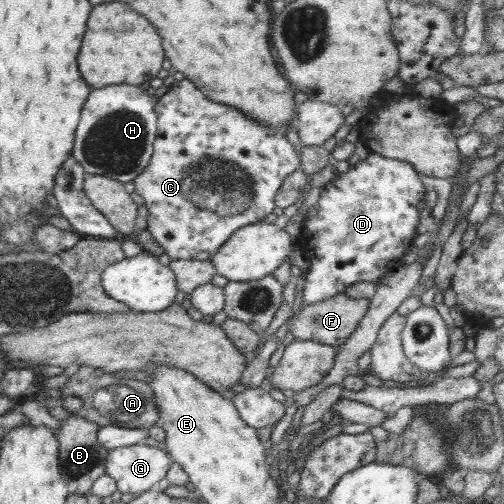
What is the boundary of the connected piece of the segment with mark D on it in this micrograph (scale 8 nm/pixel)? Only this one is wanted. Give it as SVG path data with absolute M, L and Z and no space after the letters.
M369 153L364 160L350 166L346 173L339 174L336 181L324 185L320 192L320 200L318 204L316 204L316 206L310 206L307 210L307 216L306 220L303 222L301 237L297 240L297 244L302 247L304 257L306 257L309 262L307 280L303 282L304 288L302 288L303 306L308 306L308 304L314 304L315 302L320 302L332 298L332 296L345 293L352 284L362 282L377 283L387 273L397 269L401 265L400 260L402 260L405 254L409 251L410 245L414 242L417 236L416 228L419 224L421 215L420 210L418 210L418 204L422 202L422 198L424 198L426 192L427 190L424 188L424 184L420 181L419 172L416 171L410 162L391 159L378 153Z

